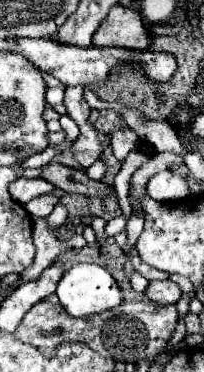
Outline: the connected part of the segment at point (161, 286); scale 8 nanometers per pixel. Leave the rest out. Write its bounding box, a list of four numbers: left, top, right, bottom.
[147,281,181,305]

